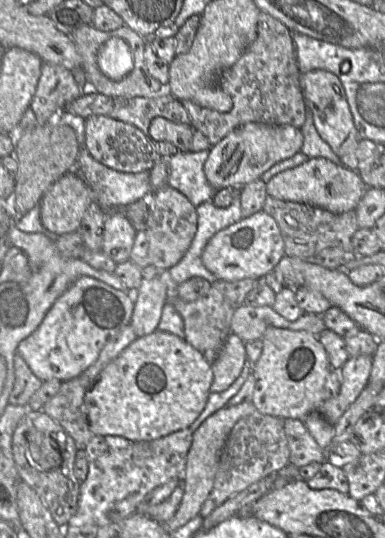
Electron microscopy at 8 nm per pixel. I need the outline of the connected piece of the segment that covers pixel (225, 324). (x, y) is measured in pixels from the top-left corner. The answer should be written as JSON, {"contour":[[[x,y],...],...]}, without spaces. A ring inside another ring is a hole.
{"contour":[[[245,278],[238,281],[218,280],[211,284],[209,291],[195,301],[184,301],[172,290],[168,282],[168,302],[182,317],[184,323],[184,340],[199,351],[212,365],[217,358],[226,338],[231,333],[231,319],[235,310],[243,304],[248,292],[256,285],[258,279]]]}

